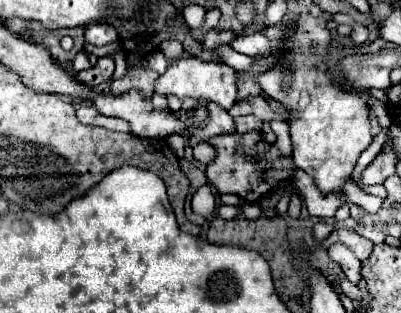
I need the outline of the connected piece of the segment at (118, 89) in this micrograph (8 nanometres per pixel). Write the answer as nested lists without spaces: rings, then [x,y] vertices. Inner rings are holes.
[[[131,66],[121,80],[111,82],[111,94],[119,96],[119,94],[125,94],[129,90],[139,90],[143,94],[143,98],[147,102],[151,102],[153,82],[157,80],[157,76],[159,76],[157,72],[147,72],[145,68],[133,68]]]

